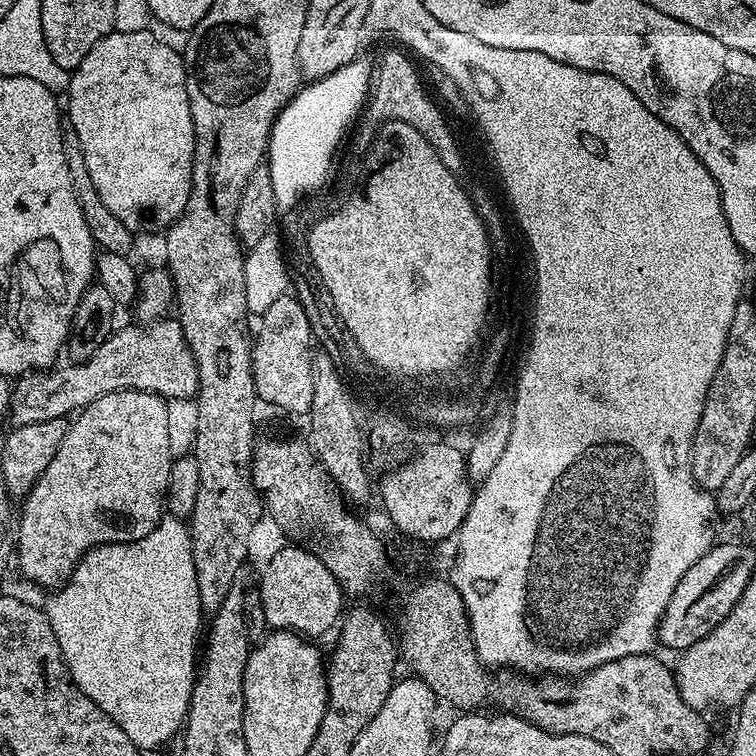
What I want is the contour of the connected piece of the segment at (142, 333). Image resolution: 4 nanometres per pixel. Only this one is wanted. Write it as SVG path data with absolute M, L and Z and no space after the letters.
M161 318L139 326L141 328L117 327L88 360L68 362L65 368L56 366L19 377L11 385L11 427L71 417L81 410L91 409L98 398L123 388L155 392L168 400L193 399L200 390L200 374L179 319Z

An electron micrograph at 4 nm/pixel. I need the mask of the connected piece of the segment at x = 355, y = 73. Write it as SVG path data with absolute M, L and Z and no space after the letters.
M357 56L327 77L303 85L280 111L272 127L266 153L279 211L297 207L303 194L310 194L331 183L336 170L336 150L364 109L373 78L373 61L371 64L363 56Z

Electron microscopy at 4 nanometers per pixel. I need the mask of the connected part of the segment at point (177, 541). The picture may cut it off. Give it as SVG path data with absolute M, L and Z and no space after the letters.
M163 515L160 521L154 526L154 530L150 530L150 534L146 534L146 538L138 538L134 542L126 542L125 544L99 544L96 548L91 548L90 551L76 563L76 568L72 572L71 578L65 584L61 584L56 596L49 604L46 604L46 611L48 614L48 621L54 630L54 638L58 638L58 646L64 655L64 661L68 667L68 672L72 675L72 681L78 686L78 690L82 690L82 694L86 694L86 698L90 698L90 702L94 702L94 706L101 708L107 716L109 716L118 726L122 726L123 732L126 733L126 738L130 738L130 742L134 742L134 746L141 750L147 748L160 748L172 735L179 733L183 729L188 719L188 707L192 701L192 685L196 683L198 675L198 652L196 656L196 643L201 643L202 632L200 636L200 619L202 613L200 611L200 598L198 594L198 574L194 574L194 554L192 553L192 534L189 525L183 520L179 520L176 516Z

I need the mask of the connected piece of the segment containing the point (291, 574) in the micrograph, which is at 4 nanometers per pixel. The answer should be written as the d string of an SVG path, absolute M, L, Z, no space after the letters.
M284 548L281 552L273 551L266 563L268 565L260 576L258 591L262 610L266 610L269 629L295 632L305 638L317 638L316 636L326 635L332 627L337 627L345 611L346 593L315 551Z

